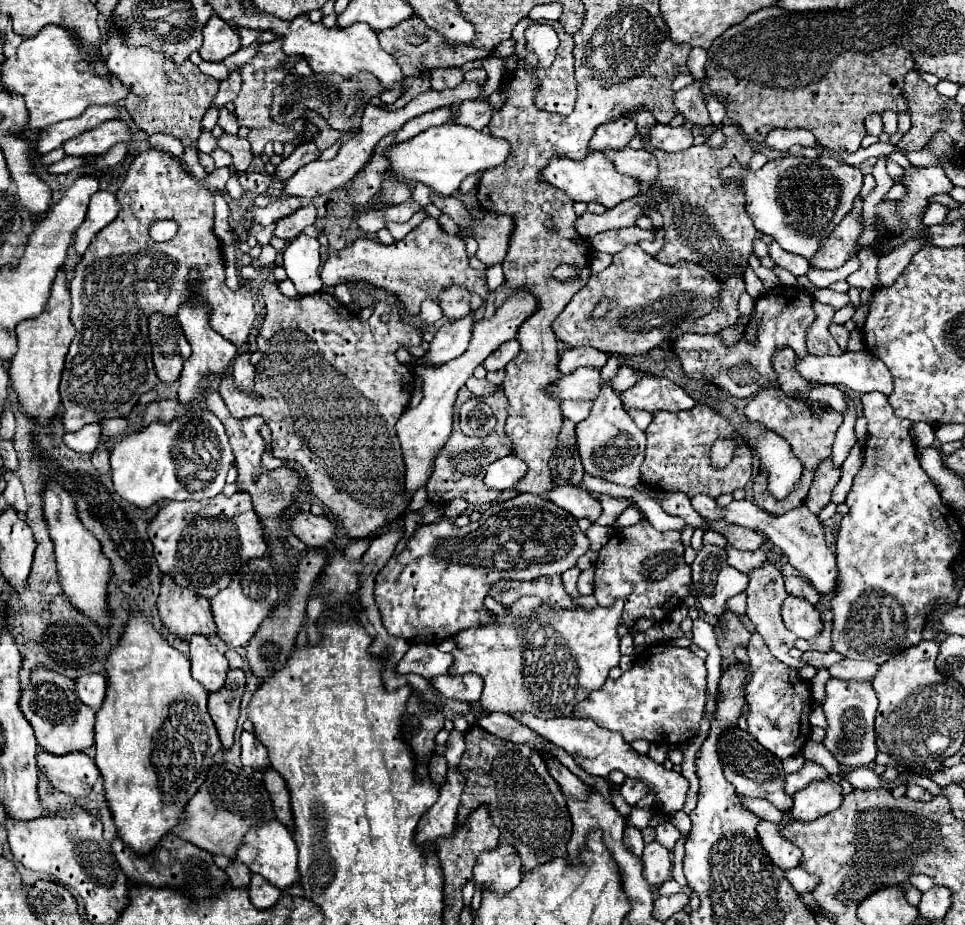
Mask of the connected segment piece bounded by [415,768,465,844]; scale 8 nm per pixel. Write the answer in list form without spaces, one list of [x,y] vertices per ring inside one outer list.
[[[449,768],[445,784],[441,786],[439,800],[425,812],[419,822],[415,838],[419,844],[431,844],[441,836],[451,836],[457,822],[457,808],[463,794],[463,786],[465,780],[459,768]]]

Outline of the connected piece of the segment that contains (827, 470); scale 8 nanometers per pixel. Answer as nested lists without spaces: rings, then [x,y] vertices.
[[[825,460],[819,464],[817,468],[817,474],[815,474],[815,480],[811,484],[811,490],[809,490],[809,496],[805,500],[805,506],[813,512],[813,514],[819,514],[831,500],[831,492],[833,488],[837,486],[839,482],[839,476],[841,472],[837,468],[833,468],[831,460]]]

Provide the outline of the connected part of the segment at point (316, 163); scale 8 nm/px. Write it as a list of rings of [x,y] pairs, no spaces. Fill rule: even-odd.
[[[461,82],[459,88],[447,88],[447,92],[435,92],[435,90],[427,90],[423,94],[419,94],[417,98],[413,98],[405,108],[401,110],[395,110],[395,112],[389,112],[389,110],[383,110],[379,106],[367,106],[365,112],[363,112],[363,122],[361,122],[361,130],[357,132],[357,136],[353,136],[349,142],[345,142],[339,150],[339,154],[333,158],[333,160],[313,160],[309,162],[307,166],[299,168],[283,186],[283,196],[301,196],[301,198],[315,198],[315,196],[321,196],[321,194],[327,194],[331,190],[337,190],[339,186],[343,186],[345,182],[353,180],[355,174],[369,162],[371,154],[373,154],[373,148],[375,144],[391,134],[391,132],[397,132],[407,120],[415,118],[415,116],[421,116],[425,112],[431,112],[431,110],[437,110],[441,106],[449,106],[451,102],[465,102],[465,100],[477,100],[481,96],[481,86],[477,82]]]

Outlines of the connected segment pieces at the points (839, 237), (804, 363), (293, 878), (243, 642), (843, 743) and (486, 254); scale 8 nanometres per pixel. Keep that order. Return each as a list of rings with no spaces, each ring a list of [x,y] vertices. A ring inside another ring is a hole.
[[[849,212],[841,224],[831,232],[827,240],[819,246],[815,256],[811,258],[811,268],[821,270],[833,270],[843,266],[853,254],[855,254],[855,242],[863,230],[863,220],[857,218],[853,212]]]
[[[867,350],[847,352],[843,356],[813,356],[807,352],[803,358],[797,358],[795,370],[809,382],[847,386],[849,390],[855,390],[859,394],[867,394],[867,392],[877,390],[877,392],[883,392],[885,396],[889,396],[893,392],[891,372],[887,370],[887,366],[877,356],[871,356],[871,352],[867,352]]]
[[[277,820],[267,822],[267,824],[253,824],[247,830],[247,836],[243,836],[243,844],[239,846],[237,860],[247,864],[251,872],[261,874],[265,880],[269,880],[279,890],[285,890],[299,880],[295,840],[291,836],[291,830],[287,830],[287,826],[279,824]]]
[[[267,558],[249,560],[237,574],[231,578],[231,584],[211,598],[211,612],[217,626],[217,638],[221,638],[229,648],[247,646],[249,638],[255,634],[259,624],[269,616],[269,612],[279,604],[277,574]]]
[[[829,678],[825,690],[827,690],[827,700],[823,702],[823,712],[827,716],[829,728],[827,728],[827,738],[823,744],[831,750],[831,754],[837,758],[841,766],[847,766],[847,768],[869,766],[877,756],[875,730],[873,730],[873,720],[877,712],[877,696],[871,682]]]
[[[489,212],[483,220],[479,220],[479,224],[475,222],[473,230],[475,230],[475,240],[479,242],[477,258],[487,266],[501,264],[509,248],[511,228],[515,228],[511,216],[503,216],[495,212]]]

